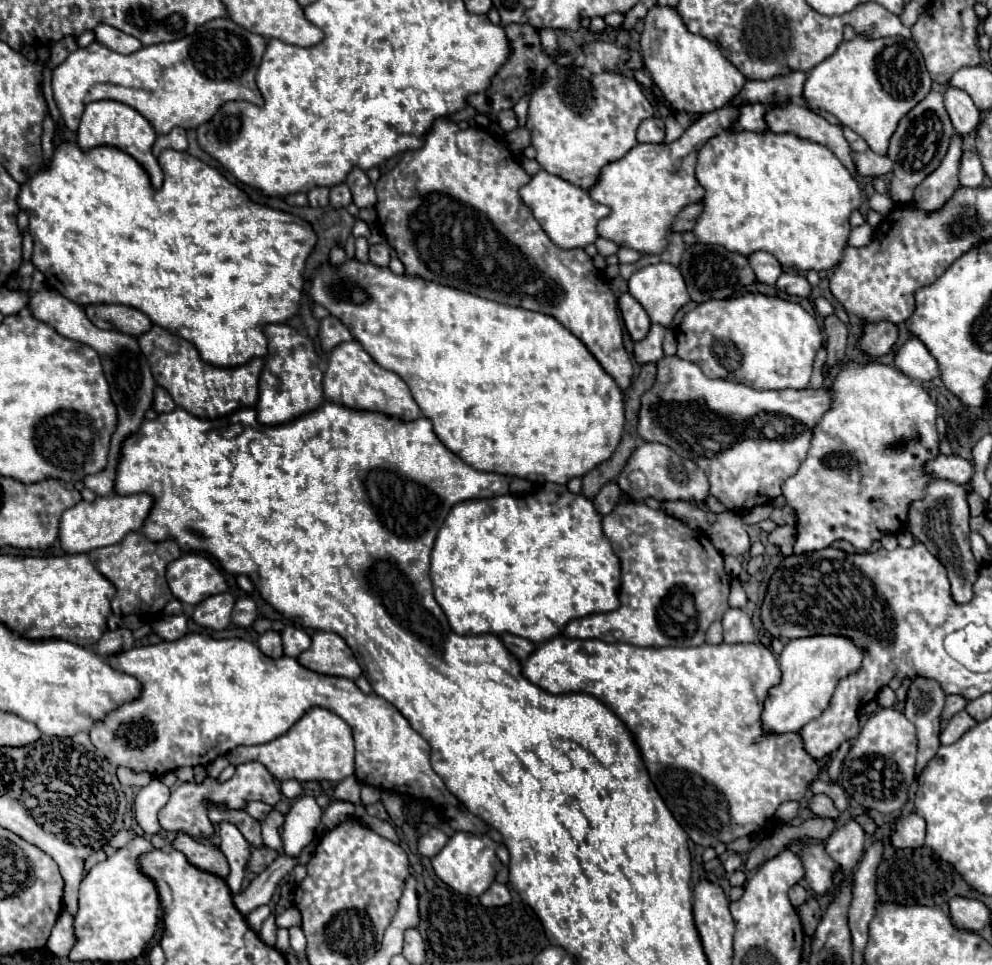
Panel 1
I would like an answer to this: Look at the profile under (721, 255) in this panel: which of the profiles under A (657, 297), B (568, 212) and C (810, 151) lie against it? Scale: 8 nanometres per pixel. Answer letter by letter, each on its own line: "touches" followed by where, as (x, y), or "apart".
A: touches (685, 284)
B: apart
C: touches (724, 247)

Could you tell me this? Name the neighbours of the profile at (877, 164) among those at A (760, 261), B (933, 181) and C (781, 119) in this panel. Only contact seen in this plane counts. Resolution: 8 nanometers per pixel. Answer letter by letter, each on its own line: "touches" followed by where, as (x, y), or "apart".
A: apart
B: apart
C: touches (854, 165)

